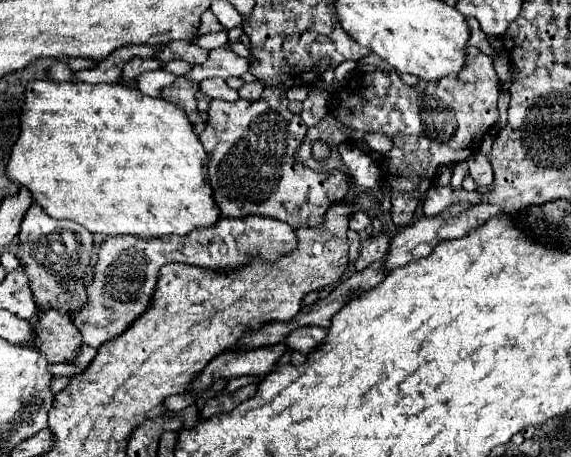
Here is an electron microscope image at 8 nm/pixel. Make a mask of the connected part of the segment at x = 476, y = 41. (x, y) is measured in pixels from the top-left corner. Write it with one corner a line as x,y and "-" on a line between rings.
467,18
467,22
471,29
471,37
467,43
468,46
475,46
483,53
487,53
487,55
495,55
495,51
493,51
493,47
489,45
489,41
487,40
487,35
481,30
478,21
473,18

